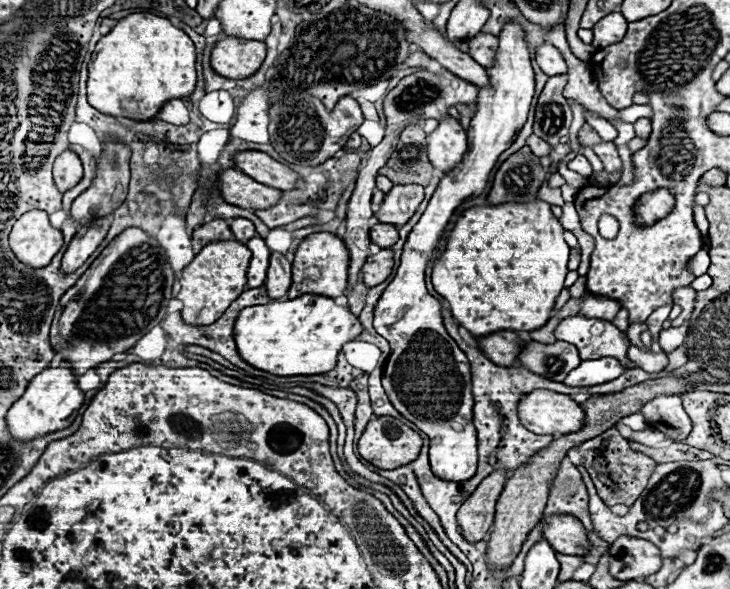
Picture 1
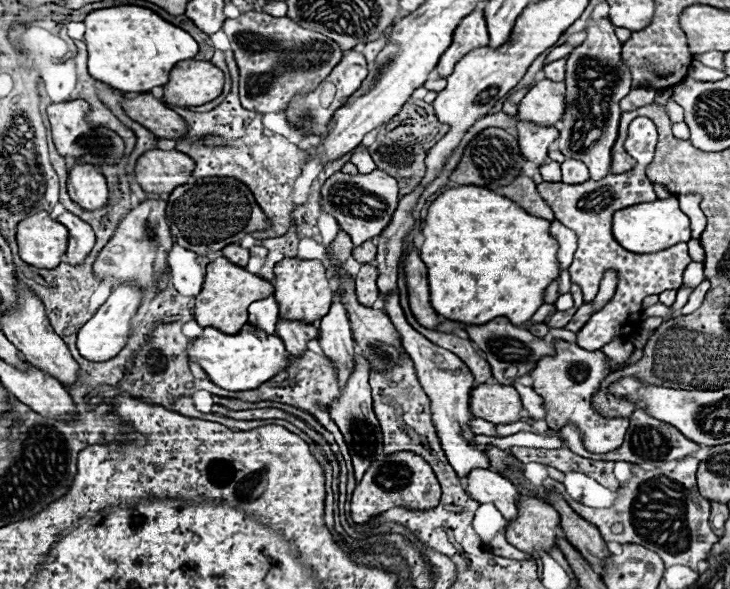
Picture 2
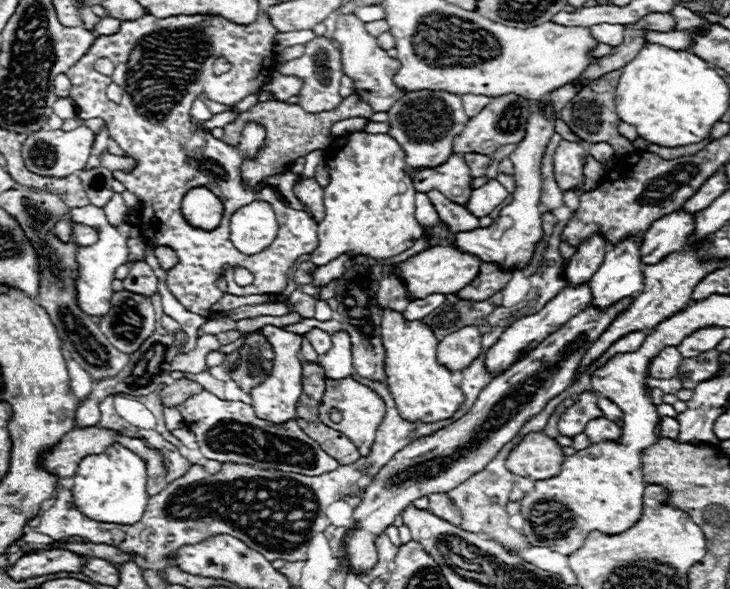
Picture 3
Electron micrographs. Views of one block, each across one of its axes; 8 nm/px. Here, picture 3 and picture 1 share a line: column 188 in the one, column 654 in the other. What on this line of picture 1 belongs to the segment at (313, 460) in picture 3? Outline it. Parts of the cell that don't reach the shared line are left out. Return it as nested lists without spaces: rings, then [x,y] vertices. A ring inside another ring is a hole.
[[[656,396],[646,406],[642,406],[640,412],[644,414],[650,428],[664,432],[672,440],[684,440],[692,430],[692,420],[678,396]]]

